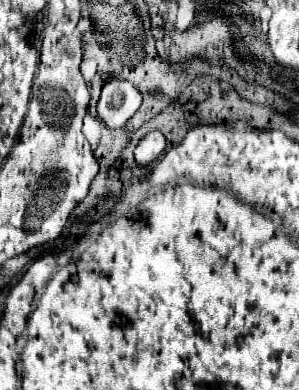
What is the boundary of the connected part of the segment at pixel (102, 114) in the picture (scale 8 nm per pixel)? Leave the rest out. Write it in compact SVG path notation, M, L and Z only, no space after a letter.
M112 79L102 87L96 111L100 121L106 123L108 129L122 129L140 105L142 95L130 81Z

